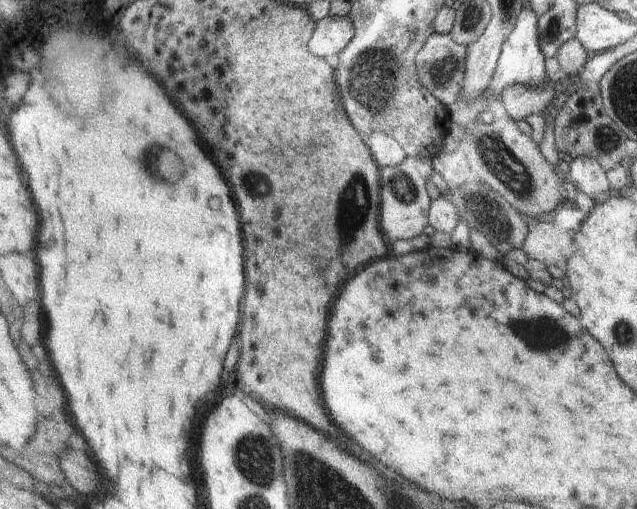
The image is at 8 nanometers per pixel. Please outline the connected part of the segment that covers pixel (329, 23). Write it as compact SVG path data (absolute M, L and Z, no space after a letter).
M350 16L328 17L316 25L311 40L311 51L319 57L339 56L355 37L355 26Z

